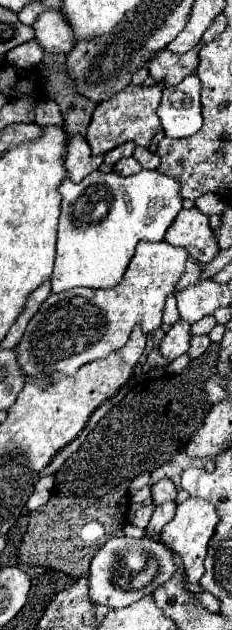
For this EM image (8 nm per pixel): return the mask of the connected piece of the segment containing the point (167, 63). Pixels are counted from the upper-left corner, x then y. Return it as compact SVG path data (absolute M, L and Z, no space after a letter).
M198 44L194 50L186 52L186 54L174 54L168 50L162 50L154 56L154 60L148 64L150 76L154 78L154 82L164 82L166 86L174 86L178 82L182 82L186 76L194 74L196 66L198 66L198 52L200 52L202 44Z

